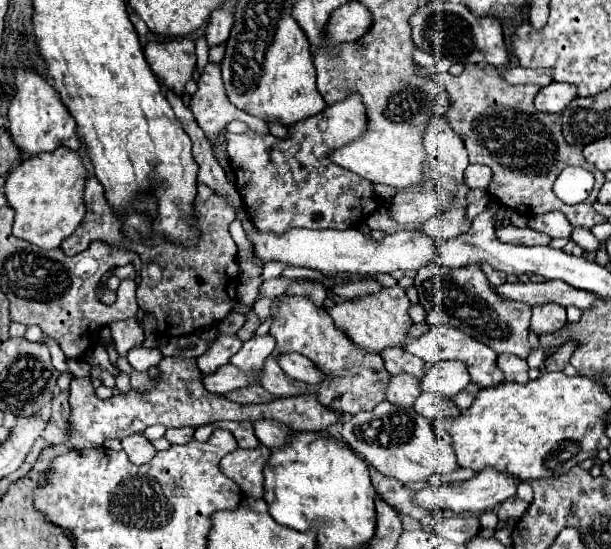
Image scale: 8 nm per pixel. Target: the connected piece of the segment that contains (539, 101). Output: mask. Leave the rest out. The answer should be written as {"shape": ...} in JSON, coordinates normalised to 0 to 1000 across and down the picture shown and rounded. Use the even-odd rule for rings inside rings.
{"shape":[[[903,149],[884,160],[874,193],[890,208],[907,208],[907,204],[920,204],[939,179],[943,179],[943,157]]]}

